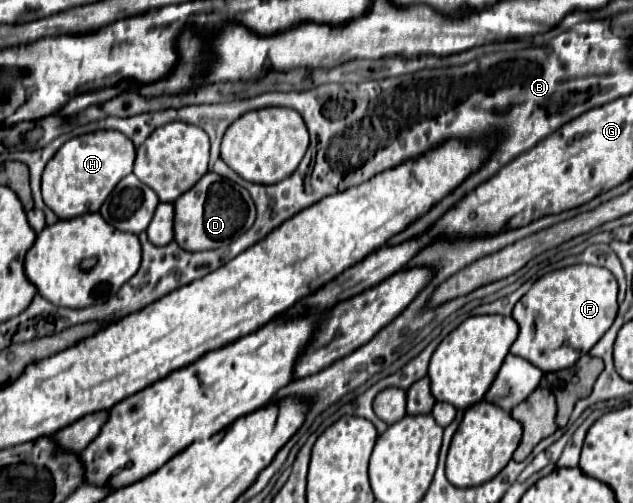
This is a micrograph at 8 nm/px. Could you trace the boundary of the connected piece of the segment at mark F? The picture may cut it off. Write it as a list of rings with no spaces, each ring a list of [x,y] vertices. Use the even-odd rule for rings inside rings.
[[[571,265],[537,279],[515,303],[513,319],[519,323],[519,337],[511,353],[531,361],[543,373],[567,369],[605,335],[617,315],[617,279],[605,267]]]

